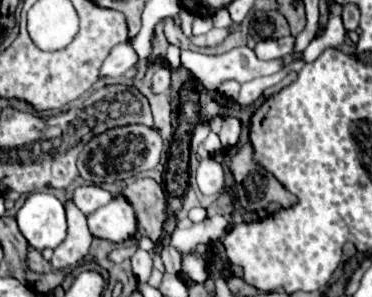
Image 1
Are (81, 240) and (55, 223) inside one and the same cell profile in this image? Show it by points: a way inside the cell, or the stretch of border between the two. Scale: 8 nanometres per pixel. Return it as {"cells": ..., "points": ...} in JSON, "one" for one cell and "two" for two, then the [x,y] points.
{"cells":"two","points":[[54,249],[57,248],[57,246],[59,246],[59,244],[61,244],[63,240],[65,240],[68,228],[63,200]]}

